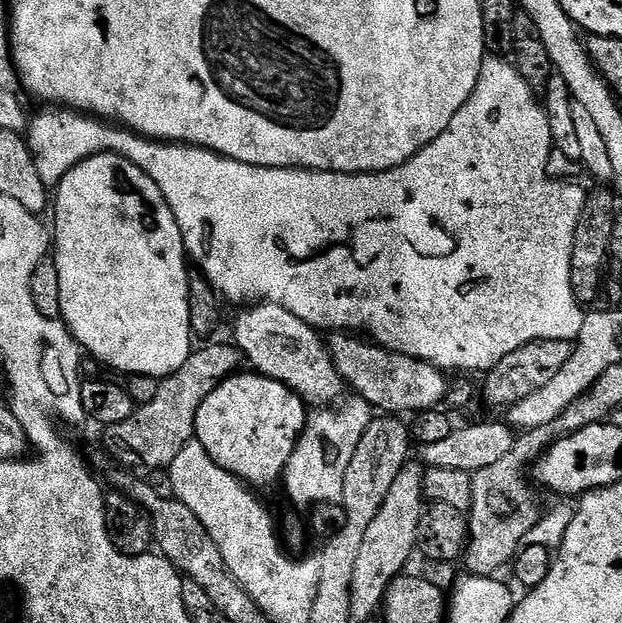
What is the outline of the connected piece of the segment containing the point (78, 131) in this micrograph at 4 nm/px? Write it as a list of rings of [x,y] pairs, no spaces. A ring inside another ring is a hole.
[[[487,56],[481,64],[481,76],[477,80],[477,88],[473,88],[473,96],[465,100],[461,112],[449,120],[449,128],[437,136],[421,152],[414,154],[405,164],[380,174],[334,174],[331,170],[300,170],[292,168],[269,168],[238,162],[225,158],[222,154],[214,154],[201,146],[189,146],[178,142],[157,142],[136,134],[118,124],[108,124],[92,115],[78,110],[66,108],[47,108],[44,114],[34,115],[25,139],[37,166],[38,175],[48,188],[58,187],[67,173],[86,158],[98,154],[116,154],[141,168],[157,188],[161,188],[161,196],[165,196],[165,204],[173,212],[177,220],[177,228],[181,228],[183,247],[186,248],[190,261],[199,262],[203,258],[201,273],[211,283],[212,288],[224,299],[231,302],[259,304],[272,302],[305,320],[305,324],[314,326],[320,332],[362,332],[372,343],[384,346],[405,356],[413,356],[417,360],[425,360],[439,367],[444,372],[451,370],[492,370],[509,352],[517,352],[530,342],[537,340],[565,340],[574,343],[581,332],[584,307],[574,296],[573,285],[570,284],[571,257],[573,256],[573,238],[577,231],[578,218],[587,200],[585,190],[579,186],[570,186],[567,182],[554,182],[547,175],[547,165],[553,157],[549,120],[536,91],[519,75],[519,69],[506,57]]]

